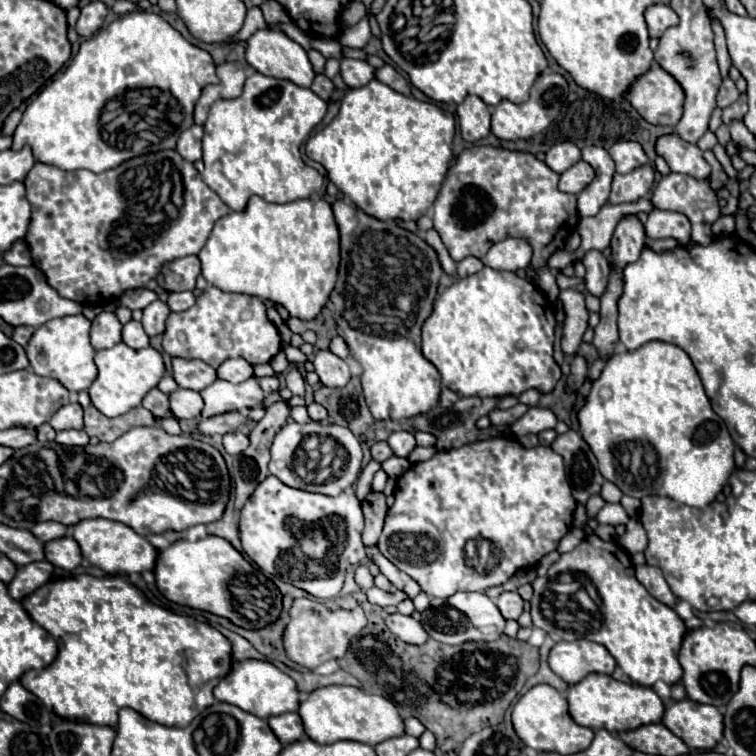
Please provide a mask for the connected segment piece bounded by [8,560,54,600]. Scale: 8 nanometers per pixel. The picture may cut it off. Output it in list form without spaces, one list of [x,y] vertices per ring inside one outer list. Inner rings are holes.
[[[46,560],[28,564],[28,566],[20,566],[14,580],[8,584],[10,596],[14,600],[22,600],[30,592],[34,592],[36,588],[46,584],[52,578],[52,570],[54,570],[54,566],[50,562],[46,562]]]

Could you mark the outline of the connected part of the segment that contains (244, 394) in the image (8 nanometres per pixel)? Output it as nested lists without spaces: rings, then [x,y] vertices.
[[[250,376],[250,380],[244,380],[240,384],[230,384],[218,378],[214,384],[206,386],[200,392],[200,396],[204,400],[204,410],[202,410],[204,420],[232,410],[246,412],[254,406],[260,406],[264,400],[264,392],[256,376]]]

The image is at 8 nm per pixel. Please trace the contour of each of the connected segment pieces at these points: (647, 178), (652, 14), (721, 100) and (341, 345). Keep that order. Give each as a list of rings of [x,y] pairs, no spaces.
[[[644,164],[642,168],[634,168],[634,172],[628,174],[616,174],[612,180],[612,192],[610,202],[622,204],[622,202],[636,202],[640,198],[646,198],[654,186],[656,170],[650,164]]]
[[[654,4],[644,12],[644,16],[650,38],[660,38],[666,28],[678,24],[678,14],[668,4]]]
[[[724,78],[724,80],[722,80],[722,86],[720,86],[720,90],[718,90],[718,96],[716,96],[718,108],[730,106],[730,104],[734,104],[738,98],[740,98],[740,94],[738,94],[734,82],[732,82],[730,78]]]
[[[336,336],[331,340],[329,349],[342,359],[350,355],[348,346],[341,336]]]

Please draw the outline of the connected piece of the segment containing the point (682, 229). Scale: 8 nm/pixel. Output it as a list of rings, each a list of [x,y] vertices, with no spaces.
[[[654,210],[648,214],[648,222],[644,224],[646,236],[656,238],[674,238],[680,246],[690,244],[690,220],[680,212]]]

